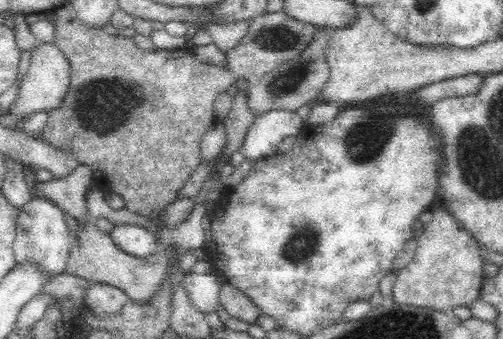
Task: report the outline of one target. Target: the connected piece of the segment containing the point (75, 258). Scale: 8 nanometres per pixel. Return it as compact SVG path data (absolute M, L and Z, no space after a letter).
M94 220L87 224L78 224L78 234L71 236L69 256L65 272L91 282L105 283L120 288L128 294L128 299L147 302L162 285L166 275L168 253L164 248L148 257L139 258L118 248L112 240L112 234L98 230Z

